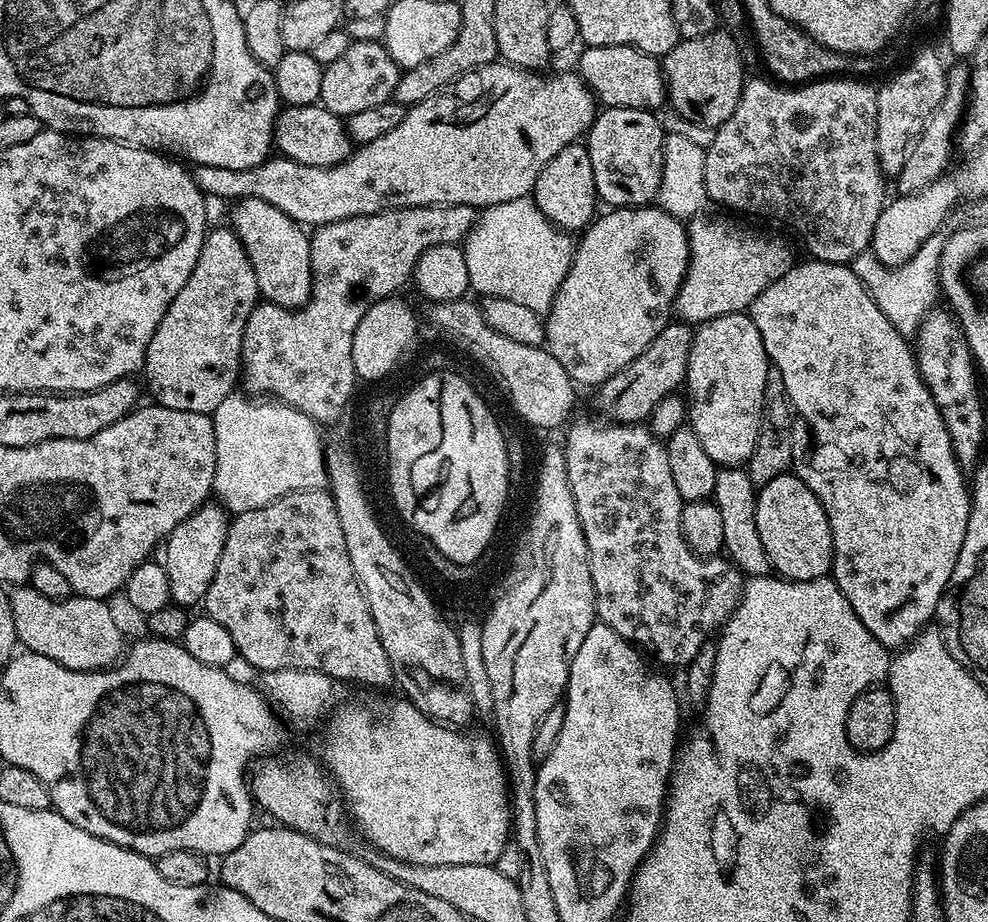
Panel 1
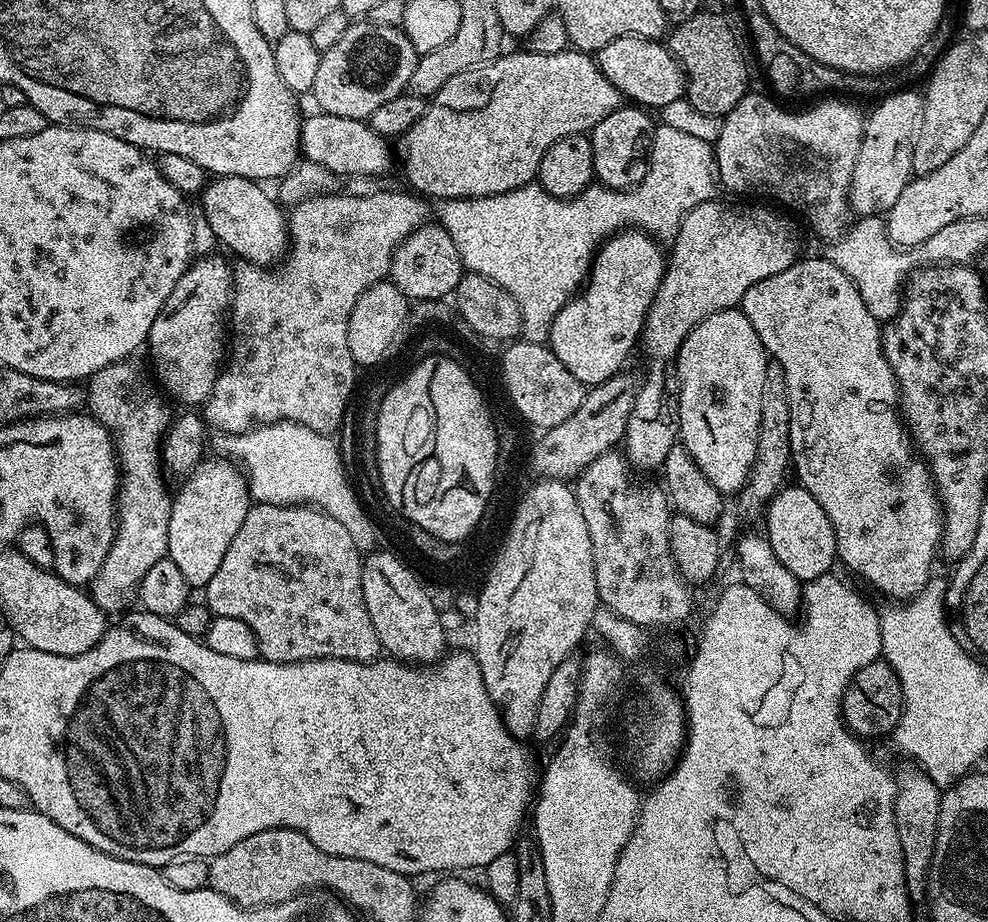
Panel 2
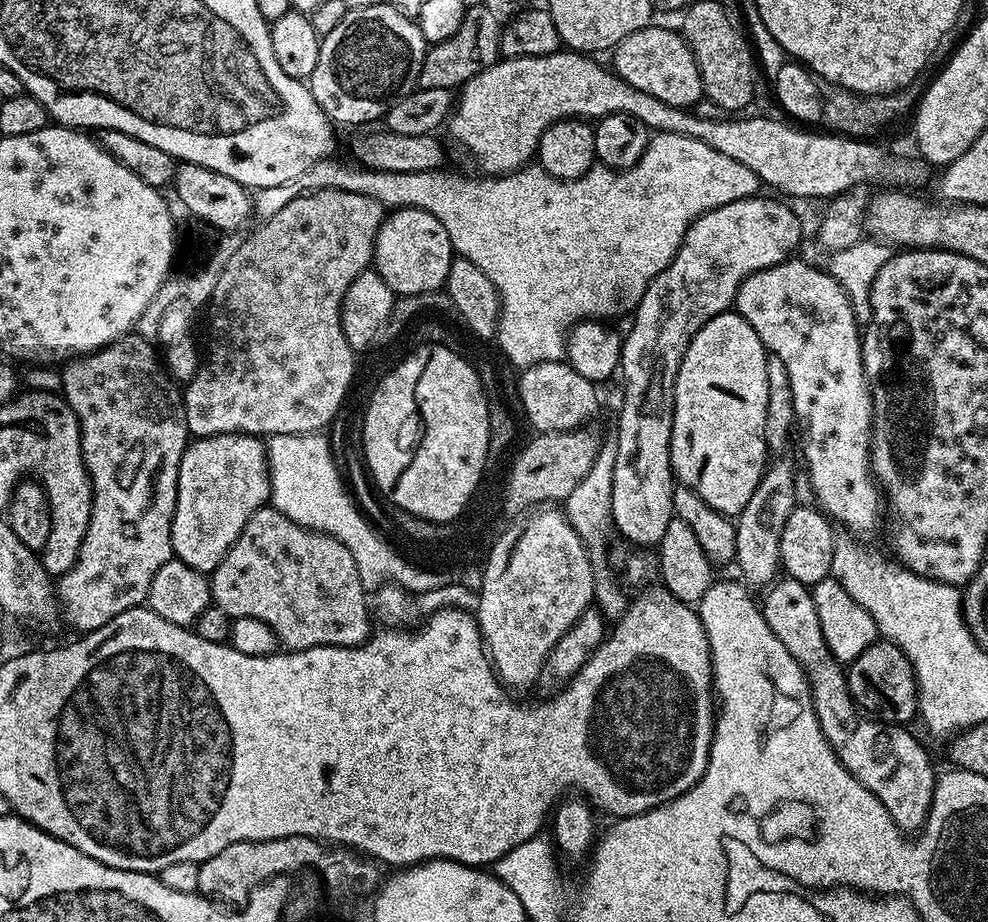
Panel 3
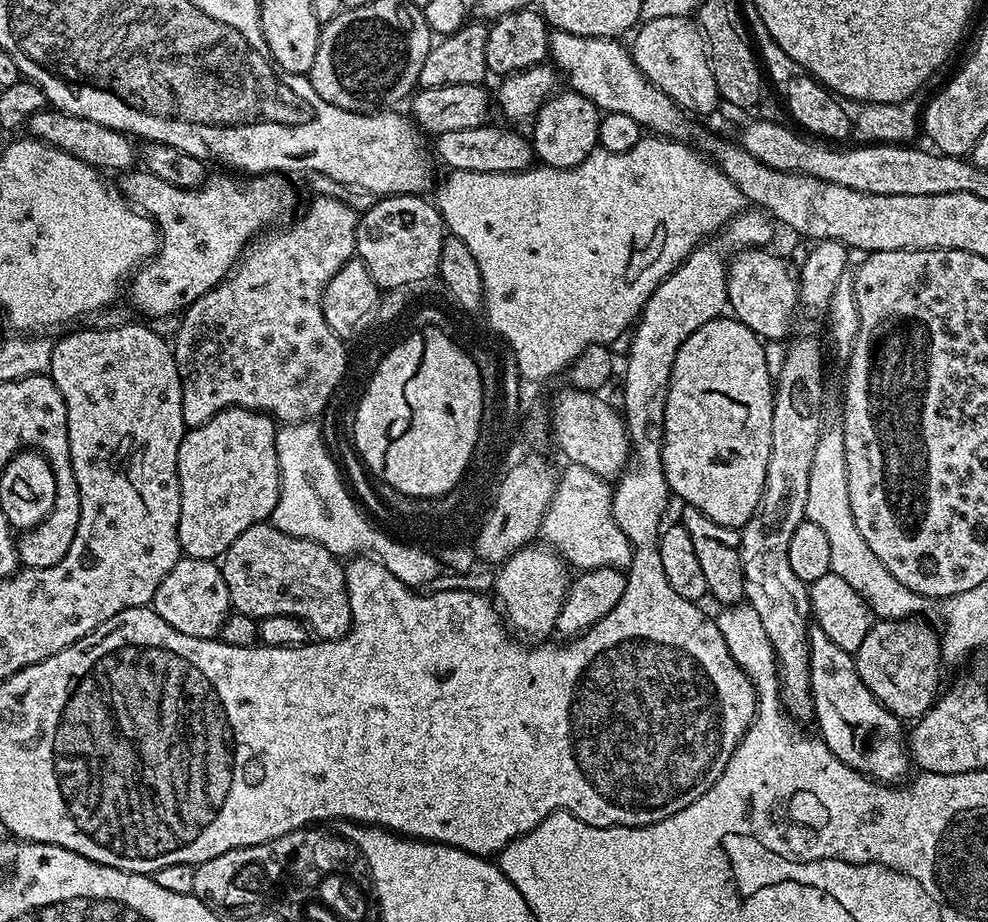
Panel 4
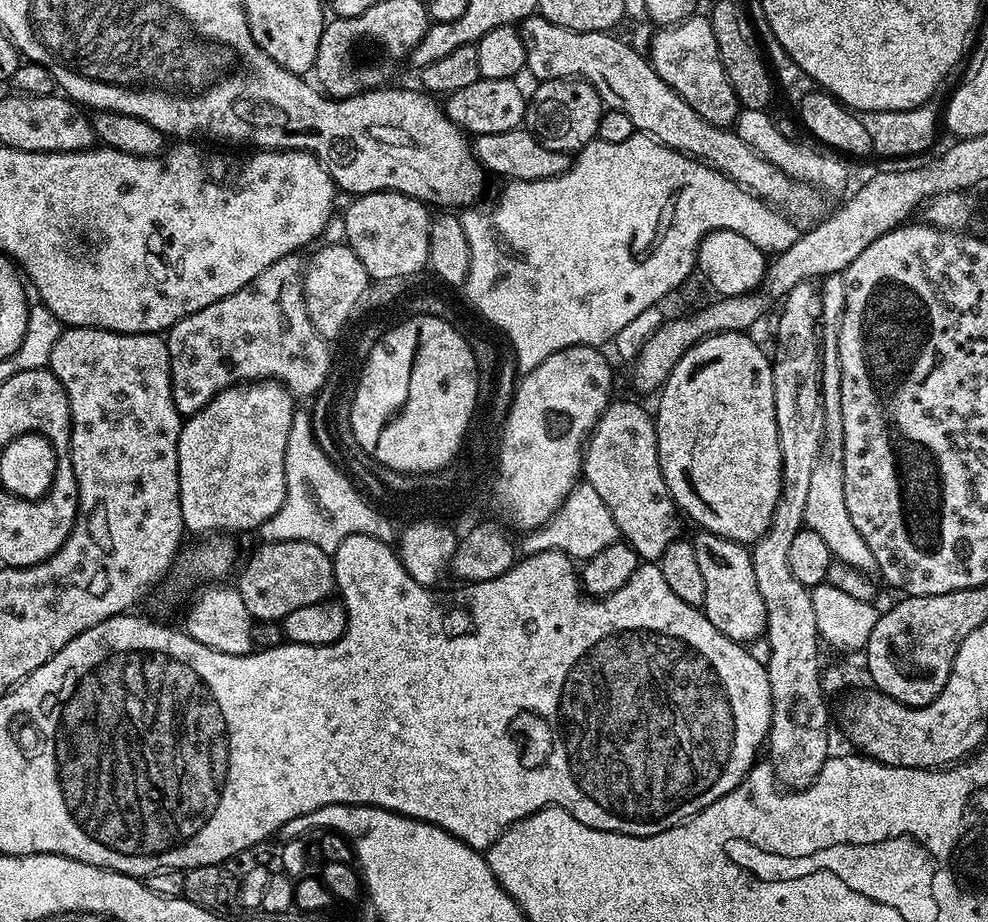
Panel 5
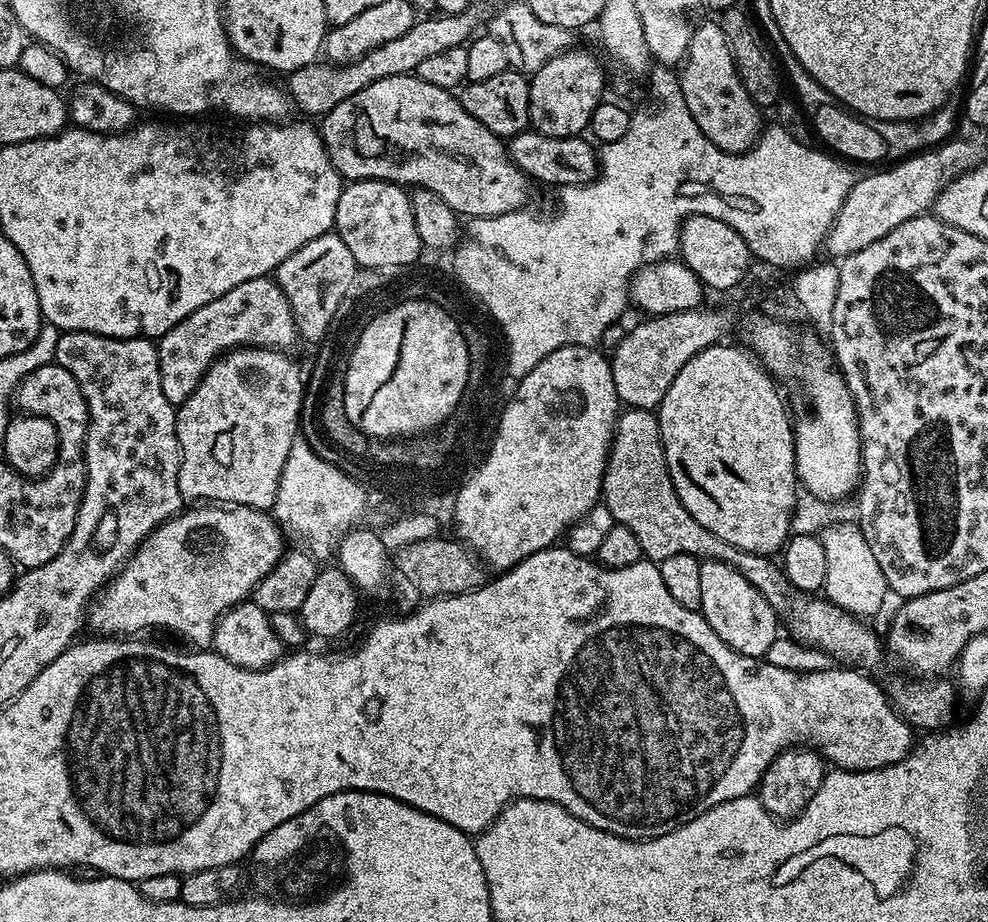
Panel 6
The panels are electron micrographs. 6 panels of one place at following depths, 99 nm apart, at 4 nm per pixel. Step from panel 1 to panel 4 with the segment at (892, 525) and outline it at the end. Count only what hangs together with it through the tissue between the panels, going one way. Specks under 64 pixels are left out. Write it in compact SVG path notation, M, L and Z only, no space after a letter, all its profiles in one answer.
M746 248L743 249L735 255L731 257L731 259L728 260L728 303L727 307L730 309L732 308L731 315L735 317L735 319L741 320L751 332L756 333L757 336L763 338L764 340L781 340L783 341L785 337L789 335L788 327L792 324L792 315L795 314L795 312L798 312L798 305L800 303L800 286L798 283L798 276L795 271L792 272L790 269L788 269L788 264L786 261L783 260L780 256L775 256L774 253L768 252L772 250L765 250L764 248Z

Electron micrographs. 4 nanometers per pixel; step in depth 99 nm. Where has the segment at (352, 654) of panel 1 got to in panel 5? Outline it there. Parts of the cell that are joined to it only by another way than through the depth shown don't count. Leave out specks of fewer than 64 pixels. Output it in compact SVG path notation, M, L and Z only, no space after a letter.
M269 540L259 545L239 569L234 586L240 592L242 602L253 621L275 620L283 622L286 614L302 610L302 606L314 606L333 595L336 579L332 558L310 542L297 540Z

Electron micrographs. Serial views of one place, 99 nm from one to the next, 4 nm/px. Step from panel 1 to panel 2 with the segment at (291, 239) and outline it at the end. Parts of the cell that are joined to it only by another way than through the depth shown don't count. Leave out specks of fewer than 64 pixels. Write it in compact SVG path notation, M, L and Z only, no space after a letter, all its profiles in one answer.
M217 176L209 179L205 184L198 204L204 208L207 222L210 229L216 235L221 245L228 247L234 255L240 256L241 261L261 266L276 266L283 261L289 247L288 221L286 212L278 203L277 197L267 192L263 183L255 180L247 180L241 176Z

